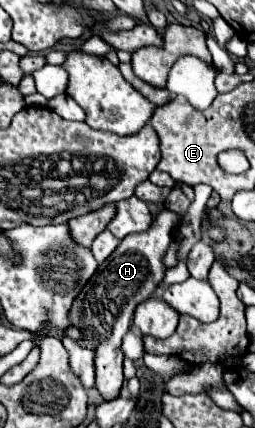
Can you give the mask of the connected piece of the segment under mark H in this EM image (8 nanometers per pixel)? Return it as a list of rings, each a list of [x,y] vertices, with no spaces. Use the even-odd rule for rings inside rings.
[[[163,209],[151,223],[149,231],[145,233],[133,233],[125,237],[119,247],[105,259],[105,263],[99,265],[93,279],[89,279],[89,285],[79,293],[77,301],[73,303],[73,313],[69,319],[77,329],[83,331],[83,335],[97,343],[95,351],[95,369],[97,369],[97,383],[95,387],[103,395],[105,401],[113,401],[119,397],[121,385],[123,385],[123,373],[113,371],[109,373],[109,349],[121,349],[121,339],[129,331],[129,323],[133,319],[135,307],[153,295],[157,285],[163,281],[165,267],[163,267],[163,253],[169,247],[171,231],[179,223],[179,217]]]

